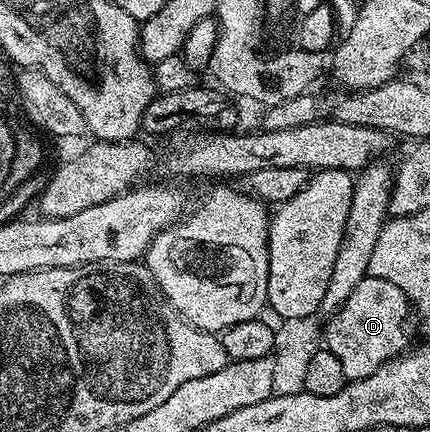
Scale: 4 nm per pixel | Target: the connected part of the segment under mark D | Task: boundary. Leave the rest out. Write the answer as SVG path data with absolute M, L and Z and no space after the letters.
M370 274L362 281L358 281L354 293L350 293L350 297L346 297L346 301L332 314L327 323L328 332L325 330L322 335L326 350L334 353L334 357L338 357L338 361L342 361L342 369L350 381L370 377L389 359L396 359L403 355L405 351L409 350L410 344L413 342L411 339L412 325L414 327L414 310L406 293L402 293L393 282L379 279Z

